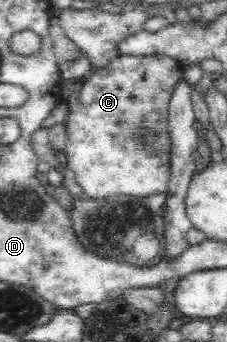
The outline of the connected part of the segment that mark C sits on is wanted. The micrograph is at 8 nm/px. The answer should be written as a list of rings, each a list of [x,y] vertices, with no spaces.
[[[117,56],[109,62],[104,68],[98,68],[86,80],[83,80],[82,87],[77,88],[66,98],[69,104],[69,111],[66,120],[63,122],[66,129],[66,144],[64,154],[67,157],[66,166],[75,172],[75,179],[82,187],[85,197],[91,197],[95,200],[124,194],[126,196],[150,196],[150,194],[165,193],[168,188],[168,176],[170,176],[170,146],[167,131],[167,114],[169,113],[169,104],[176,86],[184,79],[184,64],[179,63],[168,56]]]

